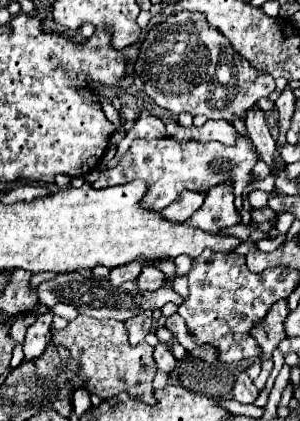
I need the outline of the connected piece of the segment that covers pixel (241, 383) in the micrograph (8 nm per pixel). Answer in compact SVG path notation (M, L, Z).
M241 373L235 381L235 387L233 387L233 395L235 395L235 401L239 403L255 403L259 391L255 389L253 381L247 377L247 373Z

